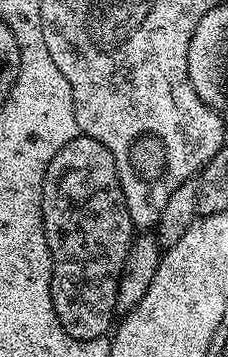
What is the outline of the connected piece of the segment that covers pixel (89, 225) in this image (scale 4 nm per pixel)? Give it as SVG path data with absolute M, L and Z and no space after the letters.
M79 135L64 143L60 151L56 151L52 163L48 163L48 171L42 184L42 226L50 255L54 258L52 303L56 307L56 315L64 331L68 331L72 339L81 341L107 336L115 324L114 313L119 312L118 284L124 259L130 250L131 241L136 236L136 230L128 215L112 151L108 151L104 143Z

